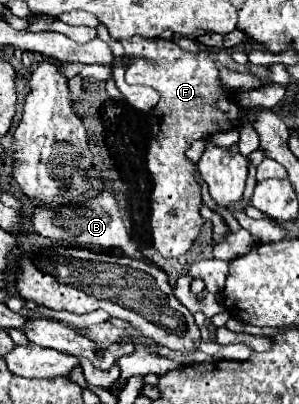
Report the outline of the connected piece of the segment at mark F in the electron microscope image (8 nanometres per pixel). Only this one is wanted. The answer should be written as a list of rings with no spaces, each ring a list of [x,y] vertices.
[[[131,36],[127,40],[121,40],[121,44],[133,58],[131,66],[125,70],[125,82],[151,86],[161,94],[161,100],[151,114],[153,138],[147,150],[147,168],[155,184],[151,194],[151,234],[153,246],[161,256],[177,258],[191,248],[203,226],[203,218],[199,214],[201,192],[193,176],[193,172],[197,172],[197,166],[185,158],[185,150],[191,146],[191,142],[201,140],[205,134],[235,128],[239,118],[245,114],[243,106],[223,90],[215,62],[221,62],[235,72],[253,72],[263,80],[269,78],[269,68],[249,62],[237,64],[227,52],[203,50],[199,54],[191,54],[181,50],[173,40],[147,40],[141,36]]]

